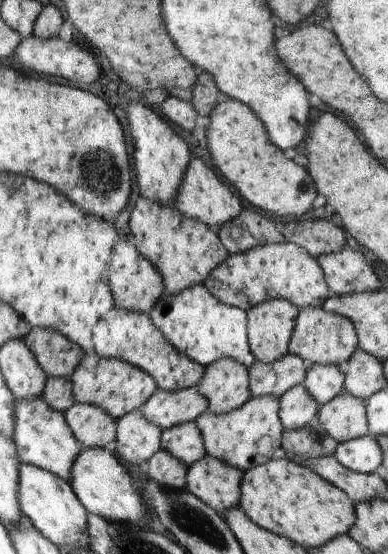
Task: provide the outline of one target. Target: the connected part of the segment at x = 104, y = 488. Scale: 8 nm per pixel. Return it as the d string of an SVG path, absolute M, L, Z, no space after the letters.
M84 448L72 464L70 485L75 496L88 513L100 516L109 523L139 523L143 520L148 506L131 482L127 469L106 448Z

